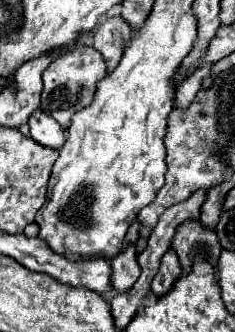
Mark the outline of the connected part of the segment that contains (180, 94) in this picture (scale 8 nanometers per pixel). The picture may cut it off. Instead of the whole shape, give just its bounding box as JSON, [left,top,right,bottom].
[175,65,213,109]

